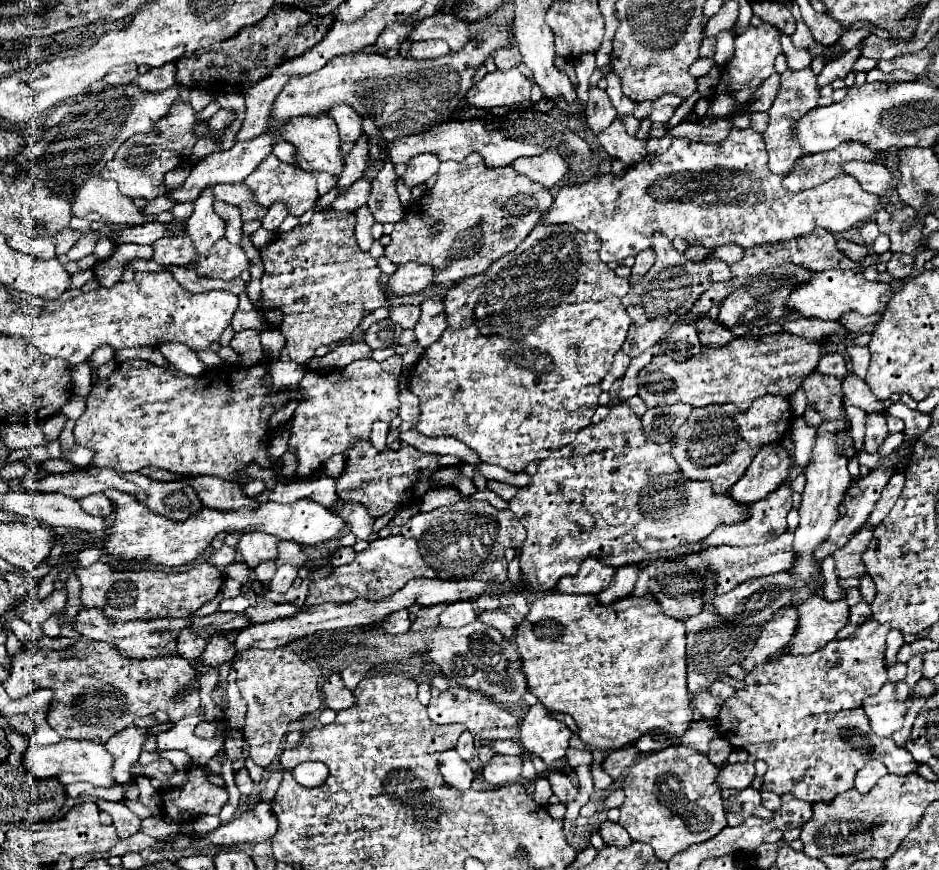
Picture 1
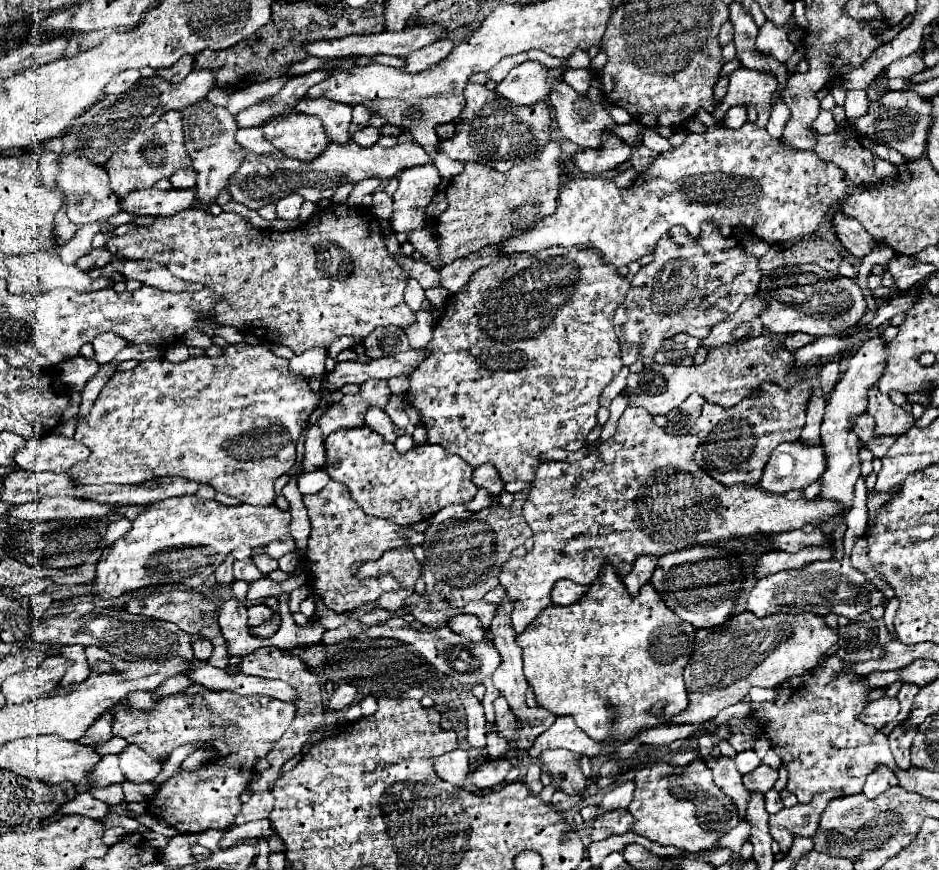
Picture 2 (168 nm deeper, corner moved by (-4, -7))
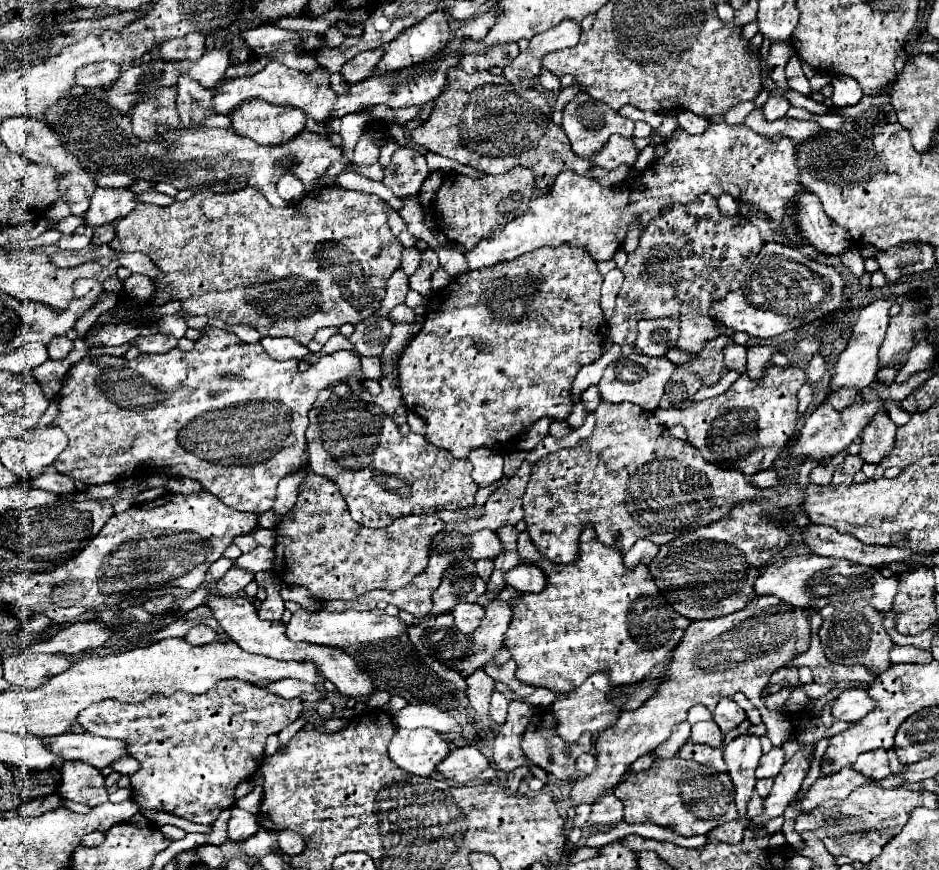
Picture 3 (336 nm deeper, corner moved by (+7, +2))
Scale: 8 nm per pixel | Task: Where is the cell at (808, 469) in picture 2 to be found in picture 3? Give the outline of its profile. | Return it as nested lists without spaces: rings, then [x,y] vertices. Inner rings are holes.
[[[858,400],[858,402],[854,402],[852,406],[848,406],[844,410],[834,410],[834,406],[830,402],[824,402],[806,420],[798,442],[790,448],[792,448],[792,452],[800,452],[798,460],[804,460],[804,458],[810,458],[810,456],[816,458],[816,460],[820,460],[824,456],[834,456],[834,454],[846,450],[862,434],[864,426],[872,422],[874,414],[884,412],[888,404],[890,404],[890,400]]]

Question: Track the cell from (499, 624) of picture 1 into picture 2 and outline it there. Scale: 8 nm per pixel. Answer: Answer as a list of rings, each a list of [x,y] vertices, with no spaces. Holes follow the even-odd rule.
[[[481,599],[481,601],[469,603],[469,605],[465,607],[465,613],[473,613],[473,615],[477,615],[477,617],[481,619],[481,623],[483,623],[483,629],[487,631],[487,629],[491,627],[493,617],[495,617],[495,605],[491,605],[491,603],[487,603],[485,599]]]

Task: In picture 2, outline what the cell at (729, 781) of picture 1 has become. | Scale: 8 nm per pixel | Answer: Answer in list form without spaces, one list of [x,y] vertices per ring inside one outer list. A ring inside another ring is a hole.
[[[759,765],[755,771],[743,775],[743,785],[755,793],[767,793],[777,781],[777,771],[769,765]]]

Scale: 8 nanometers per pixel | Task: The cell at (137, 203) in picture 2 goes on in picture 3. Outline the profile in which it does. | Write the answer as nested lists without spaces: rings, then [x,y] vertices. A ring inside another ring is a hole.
[[[96,188],[90,196],[90,208],[84,214],[84,226],[104,226],[124,218],[138,202],[128,188]]]

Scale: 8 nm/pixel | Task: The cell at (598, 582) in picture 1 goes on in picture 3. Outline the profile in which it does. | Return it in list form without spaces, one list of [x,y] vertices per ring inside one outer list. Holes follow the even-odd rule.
[[[518,564],[516,568],[508,570],[506,576],[506,586],[516,592],[540,592],[544,590],[544,582],[542,570],[528,564]]]

